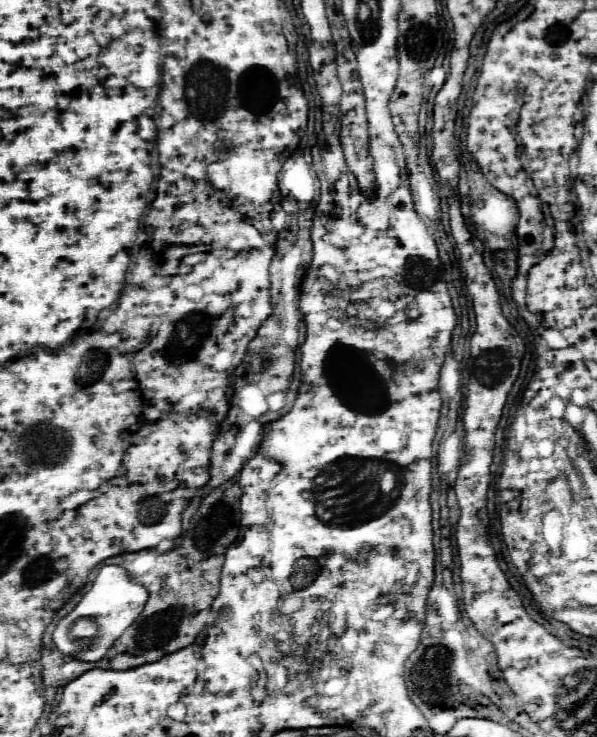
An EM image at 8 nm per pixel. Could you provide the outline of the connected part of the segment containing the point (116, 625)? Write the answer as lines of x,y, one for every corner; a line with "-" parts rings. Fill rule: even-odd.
103,566
103,568
99,570
99,574
97,574
93,586
83,594
83,598
81,598
81,602
75,606
75,610
73,610
71,614
67,614
67,616
59,622
59,626
55,628
55,632
53,632
53,642
55,642
57,650
59,650
61,654
65,654
65,656
71,656
71,658
81,660
81,662
97,662
97,660
101,660
101,658
107,654
107,650
109,650
109,648
113,646
113,642
123,634
123,630
129,628
129,626
141,616
141,612
143,612
147,600
149,600
149,590
147,590
143,584
135,582
125,568
121,568
121,566
-
83,616
93,618
93,620
97,622
97,628
99,628
99,630
97,630
95,642
93,642
89,648
75,648
75,642
73,642
69,630
71,630
73,622
79,620
79,618
83,618

